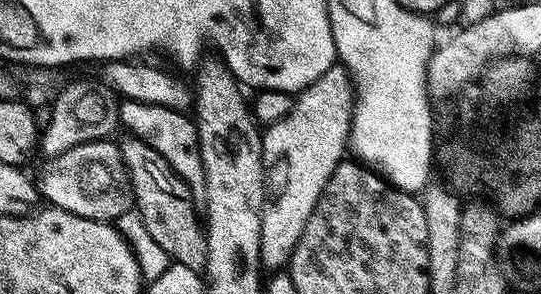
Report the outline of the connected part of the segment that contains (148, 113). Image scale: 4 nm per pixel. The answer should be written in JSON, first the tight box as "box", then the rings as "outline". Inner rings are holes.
{"box":[117,99,207,211],"outline":[[[126,99],[117,108],[119,124],[124,125],[131,136],[152,145],[168,161],[174,174],[180,176],[188,185],[190,196],[193,197],[194,207],[199,211],[205,210],[207,205],[205,171],[200,155],[195,122],[185,112],[156,104],[146,104]]]}

